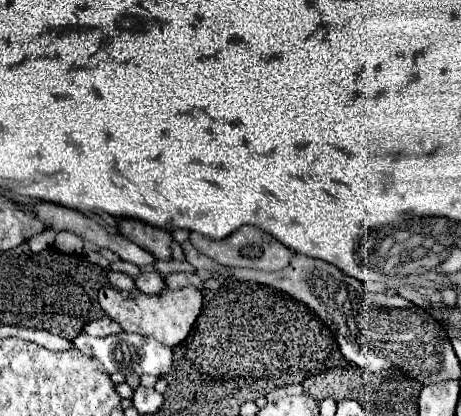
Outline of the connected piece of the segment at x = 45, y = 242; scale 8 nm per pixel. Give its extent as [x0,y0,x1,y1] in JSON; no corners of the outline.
[28,228,56,252]

